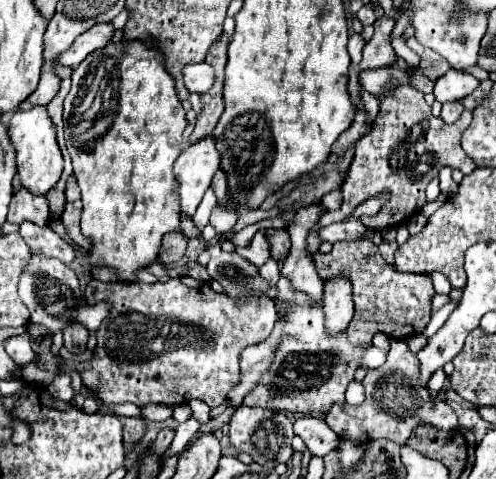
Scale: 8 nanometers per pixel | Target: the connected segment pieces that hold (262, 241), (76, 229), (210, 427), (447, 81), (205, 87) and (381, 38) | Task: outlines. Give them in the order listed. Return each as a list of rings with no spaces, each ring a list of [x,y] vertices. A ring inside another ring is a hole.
[[[257,231],[251,245],[245,247],[245,249],[237,247],[237,253],[243,255],[245,259],[249,259],[251,263],[255,263],[257,267],[261,267],[263,263],[267,263],[271,259],[271,245],[269,245],[267,237],[261,231]]]
[[[81,201],[67,203],[67,205],[65,205],[65,211],[63,211],[63,215],[61,215],[61,221],[63,221],[63,225],[65,225],[67,231],[69,231],[69,237],[71,237],[77,245],[81,245],[81,247],[85,247],[85,249],[91,249],[91,243],[89,243],[91,239],[85,237],[85,235],[81,233],[81,227],[79,227],[81,211],[83,211]]]
[[[227,409],[227,411],[225,411],[225,413],[221,413],[219,417],[211,419],[207,425],[201,425],[201,429],[199,429],[199,431],[215,431],[217,427],[225,425],[225,423],[231,419],[231,415],[233,415],[233,409]]]
[[[449,69],[445,75],[441,75],[435,81],[435,99],[445,103],[445,101],[457,101],[463,99],[465,95],[469,95],[475,87],[479,85],[479,79],[475,79],[473,75],[465,73],[465,71],[457,71],[457,69]]]
[[[195,63],[185,67],[185,85],[191,93],[207,93],[213,89],[215,71],[209,63]]]
[[[383,17],[375,21],[375,33],[371,41],[363,47],[363,59],[361,69],[373,69],[373,67],[387,67],[389,61],[395,61],[397,55],[391,47],[391,31],[395,27],[395,19]]]

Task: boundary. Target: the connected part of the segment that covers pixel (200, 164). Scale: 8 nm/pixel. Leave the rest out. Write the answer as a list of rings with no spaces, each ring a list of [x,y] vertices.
[[[207,135],[195,143],[185,145],[175,161],[175,175],[179,179],[181,213],[193,215],[203,199],[205,189],[211,185],[213,175],[221,165],[221,153],[215,147],[217,139]]]

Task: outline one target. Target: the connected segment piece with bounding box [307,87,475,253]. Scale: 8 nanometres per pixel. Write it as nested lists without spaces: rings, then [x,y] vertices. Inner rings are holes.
[[[401,87],[397,95],[391,95],[381,103],[381,111],[375,117],[371,129],[357,139],[355,143],[355,157],[353,165],[349,165],[347,179],[343,181],[343,205],[337,211],[327,211],[321,215],[317,227],[309,231],[307,247],[311,253],[315,253],[321,245],[321,239],[317,237],[317,229],[345,221],[353,215],[355,207],[365,201],[367,197],[373,197],[381,191],[391,191],[391,201],[383,205],[383,209],[377,215],[363,215],[359,221],[367,225],[369,229],[381,229],[381,227],[397,227],[411,215],[419,213],[425,205],[425,187],[431,179],[439,175],[443,167],[459,169],[463,175],[469,175],[475,169],[475,163],[469,159],[469,155],[461,149],[461,133],[471,123],[471,111],[465,109],[461,117],[447,125],[439,117],[431,115],[431,107],[425,103],[423,93],[413,91],[413,87]]]

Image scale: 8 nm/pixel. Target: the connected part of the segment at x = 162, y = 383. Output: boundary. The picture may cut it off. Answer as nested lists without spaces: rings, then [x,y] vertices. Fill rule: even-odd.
[[[175,277],[165,283],[141,283],[141,281],[109,281],[103,283],[99,279],[91,279],[85,287],[85,299],[89,303],[109,301],[113,303],[113,311],[109,319],[97,331],[97,347],[93,361],[81,363],[78,366],[73,361],[63,361],[61,357],[51,353],[51,340],[43,337],[35,341],[35,365],[39,369],[47,369],[55,375],[71,375],[78,371],[85,387],[97,387],[97,379],[101,379],[101,401],[105,403],[135,403],[135,405],[181,405],[191,399],[201,399],[209,407],[217,407],[227,399],[227,393],[239,383],[241,379],[241,353],[249,345],[257,345],[265,341],[273,325],[277,321],[275,303],[267,297],[261,301],[251,299],[249,303],[235,305],[225,293],[215,293],[209,283],[195,281],[191,277]]]

